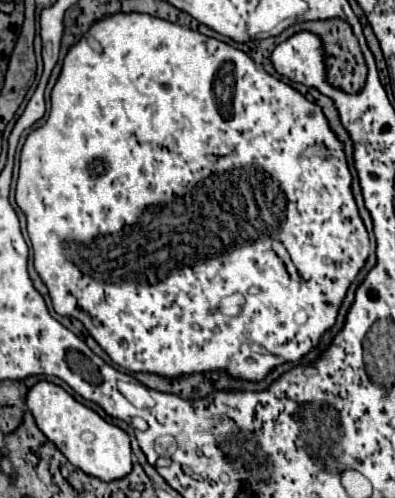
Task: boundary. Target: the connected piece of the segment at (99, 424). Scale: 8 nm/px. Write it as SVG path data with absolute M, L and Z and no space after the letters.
M38 382L28 392L26 404L46 438L52 440L58 450L84 474L100 478L104 482L112 482L132 472L132 448L128 434L100 418L92 408L74 400L64 388L52 382Z

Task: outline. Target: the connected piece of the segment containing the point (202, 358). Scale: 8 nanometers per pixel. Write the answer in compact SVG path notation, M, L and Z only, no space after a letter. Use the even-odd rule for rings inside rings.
M134 12L134 14L116 14L96 22L94 28L88 32L88 36L82 38L76 46L72 46L70 52L66 54L60 78L52 90L52 112L48 116L48 122L46 126L34 130L22 148L20 176L16 184L16 202L28 218L28 234L34 246L34 266L40 278L48 286L50 298L54 302L54 310L62 316L78 318L90 330L90 334L102 346L102 350L118 366L132 372L154 372L168 378L224 368L234 378L258 382L266 378L266 374L274 366L284 364L286 360L288 362L300 360L304 354L308 354L312 348L318 346L320 336L334 326L346 290L368 258L368 232L358 216L358 208L350 184L352 184L352 176L346 164L342 144L328 130L328 122L316 104L308 102L294 88L264 72L264 68L256 66L248 54L214 38L206 38L204 34L192 32L190 28ZM200 36L202 36L202 44L190 46L192 42L198 42ZM200 98L210 98L210 104L200 104ZM226 168L228 168L228 176L222 176L222 198L218 198L218 174L226 174ZM208 198L218 198L218 204L208 204ZM194 204L208 204L208 210L194 210ZM274 240L280 240L284 244L284 248L292 256L294 266L304 278L304 284L298 284L296 280L290 278L284 262L272 250ZM234 292L244 292L246 304L242 316L228 318L218 310L218 304L224 296Z

